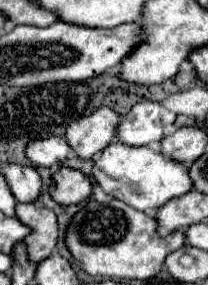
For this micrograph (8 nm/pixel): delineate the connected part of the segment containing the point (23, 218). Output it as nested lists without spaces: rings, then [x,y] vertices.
[[[32,202],[32,204],[16,204],[16,218],[32,230],[24,238],[24,244],[28,248],[28,260],[38,264],[44,258],[48,258],[56,246],[58,236],[56,214]]]

